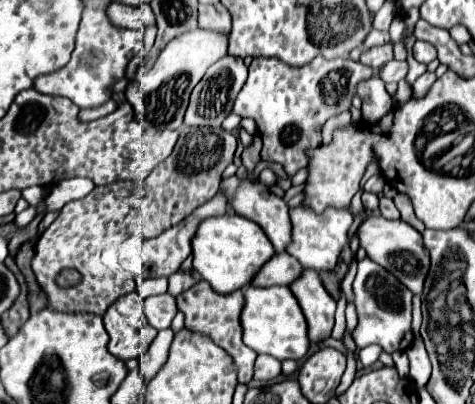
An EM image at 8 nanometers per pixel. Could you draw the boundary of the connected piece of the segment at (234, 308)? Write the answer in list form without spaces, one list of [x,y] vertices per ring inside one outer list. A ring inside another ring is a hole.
[[[199,280],[197,286],[185,290],[183,294],[177,296],[177,306],[185,314],[185,326],[189,330],[193,330],[193,332],[209,334],[223,350],[227,350],[233,356],[233,360],[235,360],[239,382],[241,384],[249,384],[253,380],[253,368],[255,368],[257,352],[243,344],[243,328],[241,328],[241,310],[245,306],[243,292],[237,290],[233,294],[217,294],[209,286],[209,282]]]

